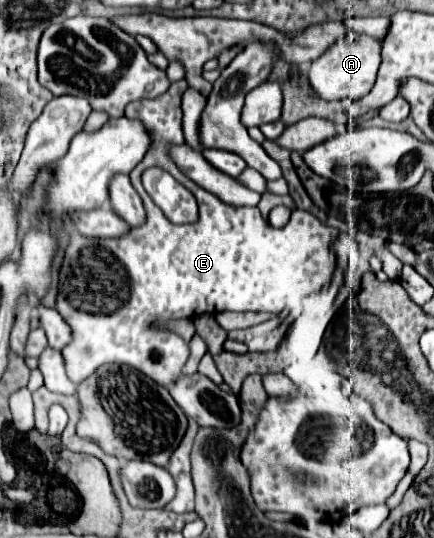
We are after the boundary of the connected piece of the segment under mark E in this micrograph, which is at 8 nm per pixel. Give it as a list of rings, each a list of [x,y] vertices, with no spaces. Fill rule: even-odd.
[[[182,79],[172,83],[162,97],[150,101],[134,101],[126,107],[126,117],[140,119],[144,129],[152,137],[152,145],[148,153],[136,165],[136,169],[130,171],[130,183],[146,205],[146,213],[148,213],[146,223],[140,225],[138,229],[132,229],[126,237],[120,239],[86,239],[78,233],[72,233],[72,241],[66,249],[66,257],[60,271],[56,309],[74,329],[74,341],[62,351],[62,355],[66,357],[66,371],[70,373],[70,379],[74,383],[82,383],[92,373],[96,373],[98,367],[102,365],[116,363],[116,365],[130,365],[132,369],[138,369],[146,377],[154,379],[158,385],[170,387],[182,377],[182,369],[190,357],[190,347],[178,335],[150,329],[152,321],[180,319],[180,317],[220,313],[220,311],[282,313],[286,307],[300,303],[306,295],[322,291],[326,285],[330,285],[330,279],[334,275],[336,255],[334,251],[330,251],[330,247],[334,239],[340,235],[340,229],[324,225],[312,213],[302,209],[292,211],[288,225],[276,229],[264,221],[258,207],[234,209],[232,205],[218,201],[218,197],[214,197],[212,193],[206,193],[202,187],[198,187],[192,179],[188,179],[178,169],[178,165],[170,157],[170,147],[182,143],[180,99],[186,89],[188,83]],[[152,165],[164,167],[166,171],[170,171],[170,175],[176,177],[176,181],[180,181],[186,189],[192,191],[200,207],[200,217],[196,223],[188,223],[188,225],[170,223],[162,213],[162,209],[158,209],[158,205],[150,199],[150,195],[144,191],[140,183],[140,175],[144,169]]]

